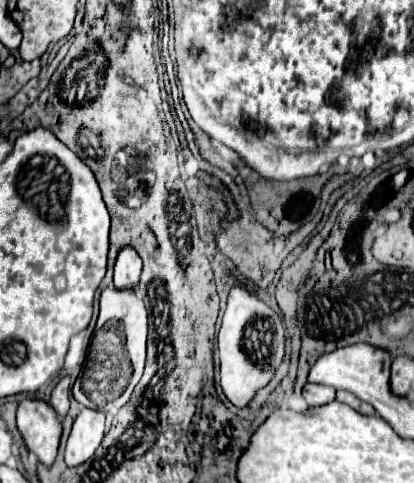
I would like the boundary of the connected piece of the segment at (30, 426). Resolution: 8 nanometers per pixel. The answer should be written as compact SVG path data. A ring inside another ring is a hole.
M23 399L17 409L17 427L31 453L39 457L43 465L51 465L57 455L61 439L61 419L47 401Z

